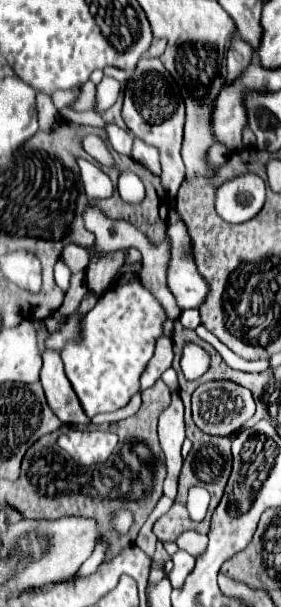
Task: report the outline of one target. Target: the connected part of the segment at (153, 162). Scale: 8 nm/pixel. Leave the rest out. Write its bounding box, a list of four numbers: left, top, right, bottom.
[132,139,161,175]

